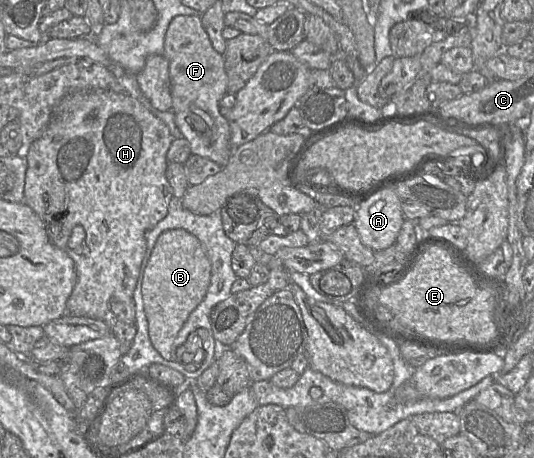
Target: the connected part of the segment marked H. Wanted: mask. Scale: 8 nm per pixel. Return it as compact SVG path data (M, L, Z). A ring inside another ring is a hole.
M86 91L75 92L65 96L54 108L50 123L45 133L39 139L30 143L27 155L28 168L25 177L24 203L28 205L41 219L50 241L58 248L65 250L73 260L76 269L77 280L73 291L66 302L66 313L76 317L88 317L92 319L110 318L109 304L112 298L122 301L133 299L137 284L140 266L145 256L148 233L165 218L169 212L169 206L174 198L172 188L166 177L167 152L174 140L168 126L158 117L150 112L141 102L128 93L112 91ZM52 220L60 222L56 228L55 239L49 234L49 222ZM76 225L83 226L85 239L76 248L69 248L68 241L72 229Z

